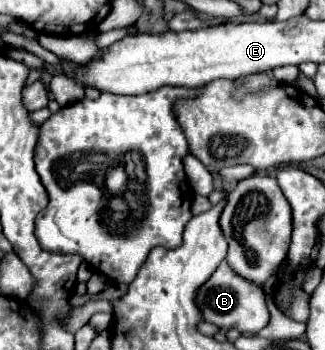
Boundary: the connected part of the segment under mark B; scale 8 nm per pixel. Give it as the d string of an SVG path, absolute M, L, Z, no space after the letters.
M221 262L221 266L213 272L213 276L199 288L197 306L201 308L203 318L207 322L219 326L223 332L229 330L229 328L237 328L243 334L257 334L269 322L269 312L267 312L267 306L265 306L263 288L239 278L227 266L227 262Z

